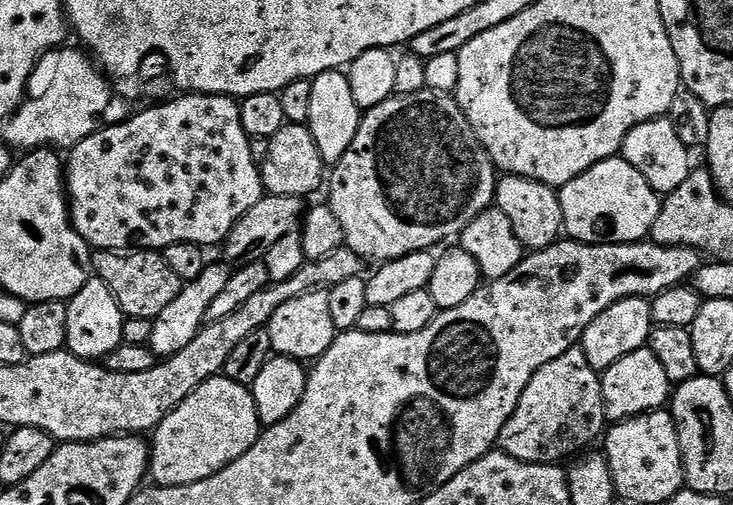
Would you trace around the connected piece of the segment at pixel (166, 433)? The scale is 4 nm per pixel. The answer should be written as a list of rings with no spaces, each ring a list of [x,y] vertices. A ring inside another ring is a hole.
[[[218,375],[202,382],[177,406],[165,416],[150,440],[150,476],[159,487],[186,486],[190,482],[202,482],[202,478],[210,478],[210,474],[218,474],[230,462],[242,458],[250,446],[260,437],[262,425],[260,415],[251,391],[238,382],[230,382],[224,375]]]

